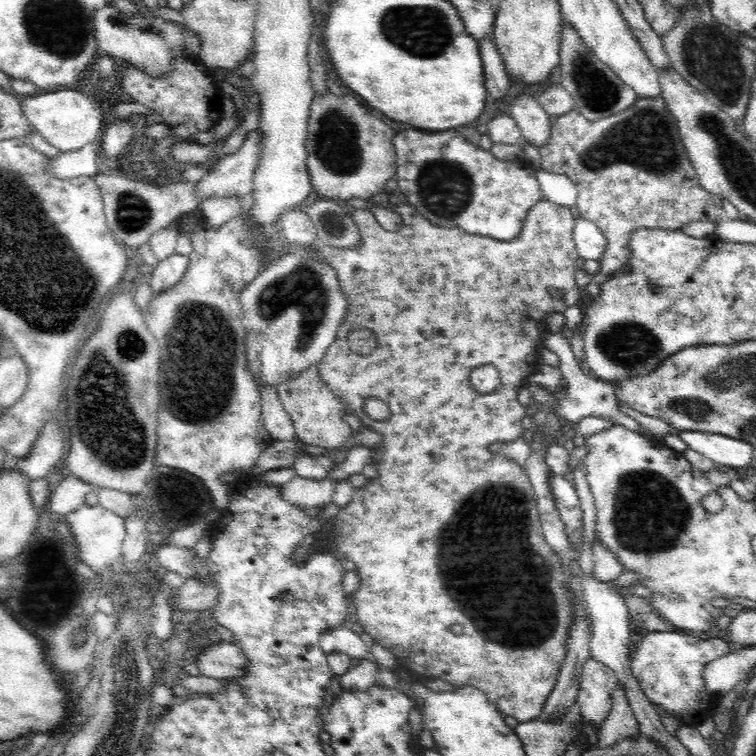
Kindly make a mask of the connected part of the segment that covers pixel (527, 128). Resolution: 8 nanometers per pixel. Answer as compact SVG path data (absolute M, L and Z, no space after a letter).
M522 94L511 102L511 114L520 127L522 140L540 149L552 134L550 115L532 94Z

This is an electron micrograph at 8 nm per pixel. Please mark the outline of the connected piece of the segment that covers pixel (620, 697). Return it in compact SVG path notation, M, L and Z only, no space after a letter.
M618 683L612 692L612 708L604 723L597 729L596 747L615 745L623 738L636 736L639 732L638 720L626 698L625 687Z

